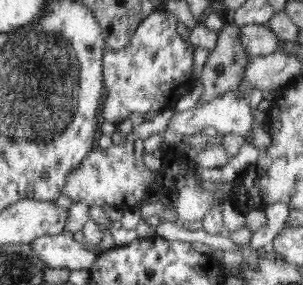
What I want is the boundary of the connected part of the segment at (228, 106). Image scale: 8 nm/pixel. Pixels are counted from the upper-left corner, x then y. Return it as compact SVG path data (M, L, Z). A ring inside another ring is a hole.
M230 90L224 94L219 94L215 99L205 102L204 104L197 104L190 110L184 112L175 111L167 123L167 127L161 132L164 139L163 149L173 149L181 151L184 147L183 137L185 135L195 135L195 133L202 132L205 127L215 127L220 134L227 132L239 133L243 138L247 139L250 134L253 123L253 114L251 114L251 105L249 98L239 94L237 90Z

